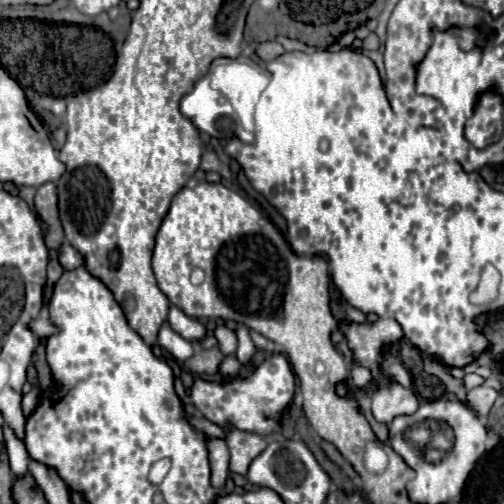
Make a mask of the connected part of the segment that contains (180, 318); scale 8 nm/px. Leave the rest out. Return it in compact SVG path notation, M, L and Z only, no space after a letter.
M176 306L170 308L168 322L170 322L170 326L172 326L182 338L192 340L192 342L196 342L198 338L204 338L204 334L206 334L206 328L204 328L200 322L196 322L196 320L190 318L190 316L186 316L186 314L184 314L180 308L176 308Z

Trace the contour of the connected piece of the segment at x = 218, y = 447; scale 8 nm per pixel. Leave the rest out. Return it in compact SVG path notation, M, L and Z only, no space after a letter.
M210 438L208 452L210 452L210 466L212 466L212 488L222 488L226 484L228 474L230 474L228 446L224 440Z

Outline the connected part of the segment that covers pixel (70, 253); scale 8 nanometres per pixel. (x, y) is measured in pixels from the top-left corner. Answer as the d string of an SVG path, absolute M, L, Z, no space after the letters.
M64 244L60 248L60 264L64 266L64 270L74 270L84 264L84 258L80 256L80 252L76 248L72 248L70 244Z

